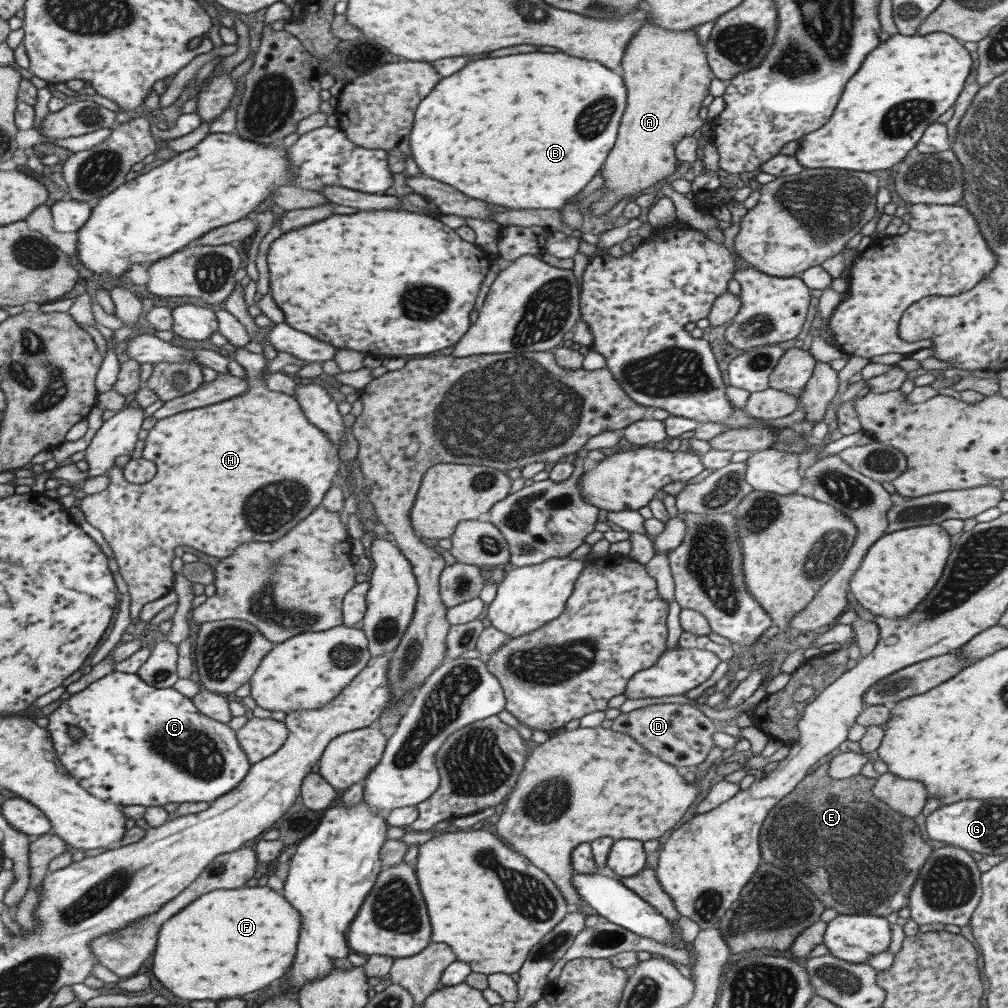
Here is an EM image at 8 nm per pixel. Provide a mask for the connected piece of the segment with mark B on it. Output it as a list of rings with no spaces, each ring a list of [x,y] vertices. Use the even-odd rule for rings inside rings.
[[[559,51],[528,52],[514,55],[482,58],[471,61],[458,72],[440,79],[416,106],[409,134],[409,148],[413,162],[419,168],[423,177],[442,182],[469,198],[485,200],[493,206],[505,206],[509,210],[557,210],[578,192],[587,186],[587,182],[595,176],[595,172],[603,166],[604,160],[611,151],[616,140],[618,124],[626,103],[626,88],[621,79],[611,69],[594,60],[585,60],[576,56],[569,56]]]

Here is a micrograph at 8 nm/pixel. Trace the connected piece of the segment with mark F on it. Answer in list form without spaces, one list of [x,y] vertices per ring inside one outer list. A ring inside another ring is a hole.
[[[265,886],[215,889],[192,900],[160,927],[151,958],[155,980],[183,1000],[225,1000],[265,988],[293,963],[300,914]]]

